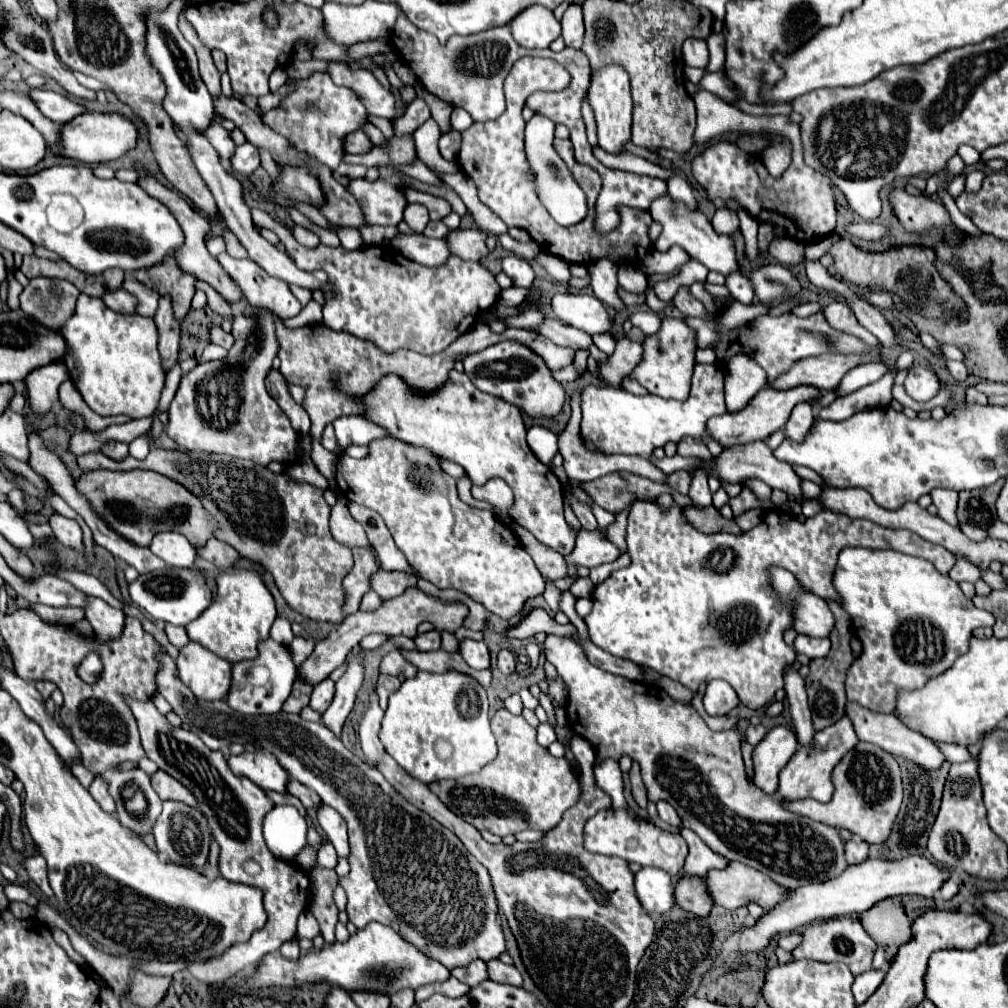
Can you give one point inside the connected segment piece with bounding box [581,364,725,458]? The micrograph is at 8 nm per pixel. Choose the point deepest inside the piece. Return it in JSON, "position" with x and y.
{"position":[614,421]}

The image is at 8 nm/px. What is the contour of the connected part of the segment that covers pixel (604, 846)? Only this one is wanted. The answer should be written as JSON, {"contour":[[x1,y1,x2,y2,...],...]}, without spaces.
{"contour":[[631,808,623,810,601,810,585,824,585,850,593,854,605,854,605,856,619,856,627,862,637,862,639,866,653,866,661,868,671,876,677,876,685,864,685,858,689,854,687,842,681,834,671,834,655,826,647,820,635,820]]}

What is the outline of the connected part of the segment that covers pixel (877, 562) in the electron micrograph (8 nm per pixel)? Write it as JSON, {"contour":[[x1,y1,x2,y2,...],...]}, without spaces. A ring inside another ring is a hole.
{"contour":[[841,550,833,584,843,598,843,608,851,616,855,636,859,636,863,642,861,656,847,672,847,700,873,712,893,712,899,688,921,688,929,678,951,668,957,656,969,650,969,640,975,628,995,624,993,614,975,608,975,604,963,596,959,584,949,576,939,574,931,562,895,550]]}

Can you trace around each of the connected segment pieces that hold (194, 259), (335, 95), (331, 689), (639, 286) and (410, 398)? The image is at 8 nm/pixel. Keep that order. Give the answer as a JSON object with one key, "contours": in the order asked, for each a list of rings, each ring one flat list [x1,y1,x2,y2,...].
{"contours":[[[135,162,133,168,135,168,135,172,137,172,137,184,139,184,145,192,149,192,149,196,155,196,159,202,163,202,163,204,171,210,171,214,175,216,175,220,179,220,179,226,181,226,181,230,183,230,183,234,185,234,185,242,175,250,175,260,177,260,179,268,181,268,185,274,191,274,193,278,205,280,207,284,211,284,211,286,223,296,225,302,229,302,229,304,241,302,241,300,245,298,243,292,241,292,241,288,237,288,235,280,221,268,221,264,219,264,215,258,209,256,209,252,207,252,207,248,205,248,205,236,207,236,209,224,211,224,209,218,205,218,203,212,195,210,195,208,193,208,187,200,183,200,177,192,169,190,169,188,163,186,157,178,153,178,153,176,143,168,143,164]],[[315,72,307,80,295,80,297,90,283,100,283,108,271,110,263,116,263,122,287,136,295,150,307,152,335,170,343,158,343,136,357,130,367,120,365,106,349,88,335,86,325,72]],[[327,678,327,680,319,682,319,684,315,684,309,706,311,706,313,710,317,710,319,714,323,714,323,712,329,708,333,696,335,696,335,682]],[[629,264,619,266,619,288,621,290,641,294,645,286,647,286,647,276,639,268,629,266]],[[451,370,449,378,439,388,435,388,433,392,419,392,409,382,405,382,401,376,385,374,367,394,355,396,355,402,363,408,361,416,365,420,385,428,391,436,395,436,403,442,409,442,409,444,427,446,435,454,439,454,441,458,447,458,447,460,461,464,473,484,481,486,489,478,495,478,495,476,503,478,515,494,515,504,511,508,513,520,517,524,521,524,523,528,529,528,535,534,535,538,539,538,539,542,547,544,549,548,557,550,559,554,567,556,573,550,577,532,571,530,563,518,563,484,551,472,549,466,545,466,543,462,539,462,535,458,535,454,527,446,527,440,525,440,527,428,523,424,521,412,515,406,507,404,505,400,501,400,497,396,491,396,491,394,477,390,471,384,471,380,467,378,467,374,457,372,457,370]]]}

